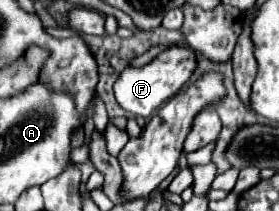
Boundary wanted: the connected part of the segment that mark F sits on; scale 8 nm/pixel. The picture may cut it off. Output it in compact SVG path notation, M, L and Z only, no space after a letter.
M185 46L167 48L165 52L161 52L159 56L155 56L149 64L145 64L141 68L129 66L127 70L123 70L113 86L115 98L133 116L149 118L153 114L153 110L159 108L161 102L165 102L167 98L181 92L181 88L189 82L195 68L197 68L197 56L191 48L185 48Z

